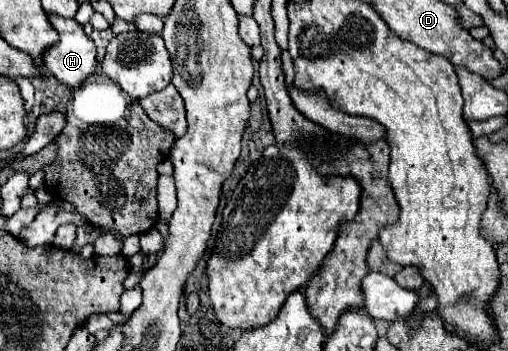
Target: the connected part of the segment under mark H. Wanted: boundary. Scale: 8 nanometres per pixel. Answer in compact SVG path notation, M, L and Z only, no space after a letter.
M49 17L59 33L59 43L43 55L43 65L57 77L57 81L79 87L87 77L99 71L95 59L95 43L85 35L75 19Z

